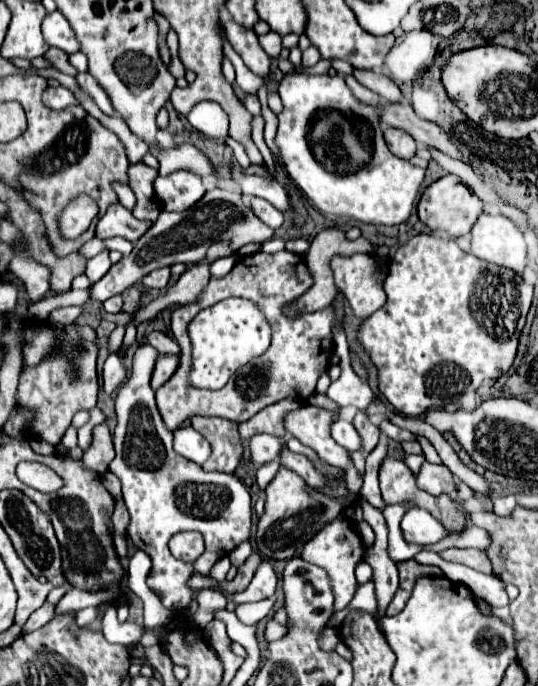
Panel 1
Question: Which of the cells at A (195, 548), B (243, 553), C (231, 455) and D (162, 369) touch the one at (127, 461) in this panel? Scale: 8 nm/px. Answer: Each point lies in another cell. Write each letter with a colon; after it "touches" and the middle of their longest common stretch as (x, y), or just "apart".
A: touches (184, 559)
B: touches (237, 546)
C: touches (216, 471)
D: touches (152, 374)

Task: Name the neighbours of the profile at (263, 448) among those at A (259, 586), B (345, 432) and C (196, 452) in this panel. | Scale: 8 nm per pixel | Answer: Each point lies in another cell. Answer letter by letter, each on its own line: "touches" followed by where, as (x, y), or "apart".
A: apart
B: apart
C: apart

